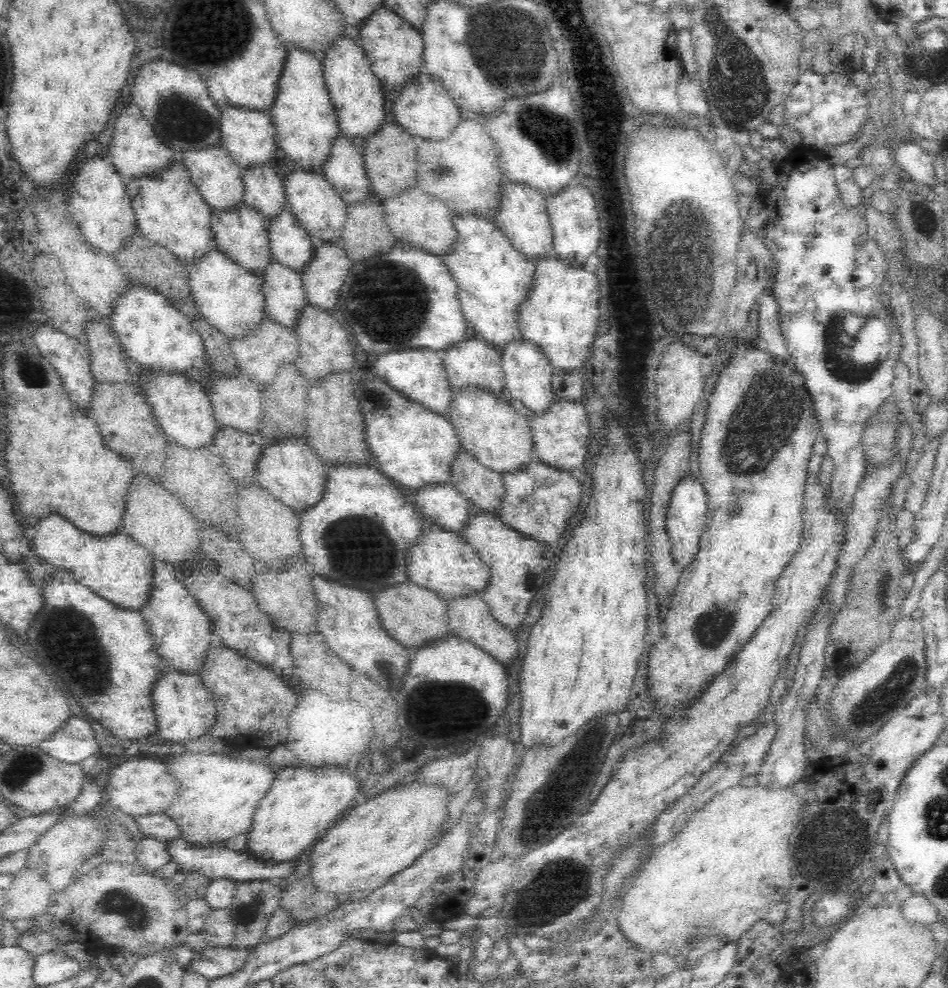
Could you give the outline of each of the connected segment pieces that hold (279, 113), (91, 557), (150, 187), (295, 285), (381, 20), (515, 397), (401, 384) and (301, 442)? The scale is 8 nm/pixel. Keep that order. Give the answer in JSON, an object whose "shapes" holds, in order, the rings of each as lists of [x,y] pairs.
{"shapes":[[[[284,45],[287,53],[278,88],[266,111],[274,123],[281,160],[320,173],[321,164],[330,152],[331,140],[340,134],[338,116],[326,91],[320,55],[297,45]]],[[[58,513],[48,514],[48,520],[36,520],[39,525],[34,526],[34,538],[29,541],[32,556],[44,560],[50,567],[68,569],[76,581],[119,607],[136,611],[147,601],[154,576],[154,558],[128,533],[119,529],[109,535],[95,535],[78,528]]],[[[179,158],[151,175],[130,178],[125,187],[135,214],[137,232],[162,245],[178,258],[180,264],[185,266],[197,261],[200,255],[214,246],[209,227],[211,207],[203,201],[202,195],[192,184],[190,173]]],[[[272,261],[258,277],[264,295],[263,312],[278,324],[292,329],[301,308],[306,304],[298,271]]],[[[384,5],[378,6],[370,17],[364,19],[358,26],[358,31],[360,32],[359,43],[362,44],[361,47],[371,62],[373,73],[380,79],[387,94],[402,90],[402,86],[406,84],[406,78],[423,70],[423,40],[420,31]]],[[[522,338],[514,341],[514,347],[508,347],[507,351],[502,351],[501,369],[511,401],[523,410],[539,413],[556,399],[551,390],[551,376],[556,374],[557,370],[551,366],[549,358],[540,350],[540,347],[532,341]]],[[[416,347],[413,349],[378,353],[372,367],[386,384],[402,391],[410,399],[426,405],[436,413],[446,414],[451,399],[451,384],[443,367],[439,353],[430,347]]],[[[305,437],[276,439],[274,442],[266,441],[263,446],[262,454],[255,465],[255,479],[260,487],[276,499],[299,512],[322,498],[326,488],[326,467],[307,444]]]]}

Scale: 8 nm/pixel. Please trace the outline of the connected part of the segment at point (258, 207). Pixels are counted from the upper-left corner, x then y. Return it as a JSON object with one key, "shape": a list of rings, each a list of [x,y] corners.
{"shape":[[[260,163],[241,169],[243,201],[265,218],[286,208],[283,181],[274,165]]]}

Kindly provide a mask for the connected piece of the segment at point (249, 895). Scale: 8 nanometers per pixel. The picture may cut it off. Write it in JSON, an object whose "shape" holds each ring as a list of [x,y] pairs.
{"shape":[[[275,880],[244,881],[238,885],[229,910],[235,926],[235,938],[232,946],[235,948],[250,948],[258,946],[265,936],[268,924],[275,911],[281,906],[283,883]]]}

